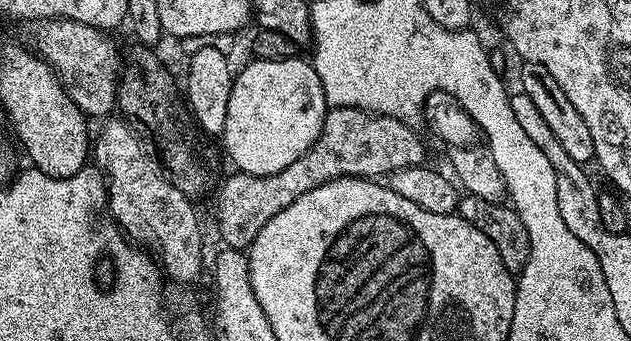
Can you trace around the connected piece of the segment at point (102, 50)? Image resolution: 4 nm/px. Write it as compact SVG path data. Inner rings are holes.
M51 17L33 26L34 45L39 57L48 62L64 91L87 118L105 118L115 112L120 80L120 53L110 41L102 41L103 30L67 17Z

